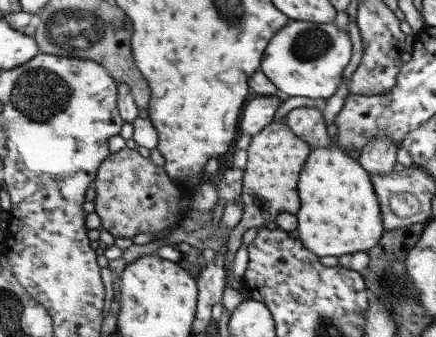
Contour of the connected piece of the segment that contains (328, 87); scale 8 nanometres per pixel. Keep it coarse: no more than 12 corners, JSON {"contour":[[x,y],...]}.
{"contour":[[291,21],[261,71],[285,95],[326,100],[352,53],[335,23]]}

